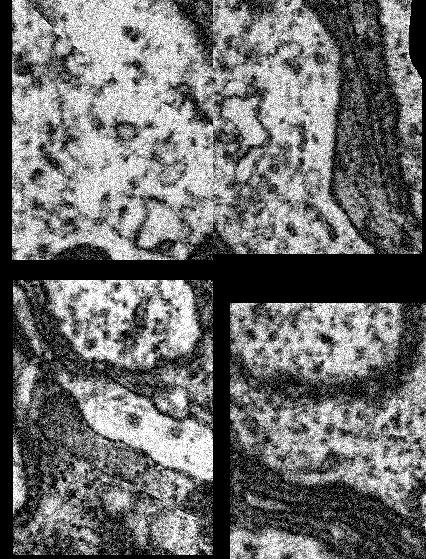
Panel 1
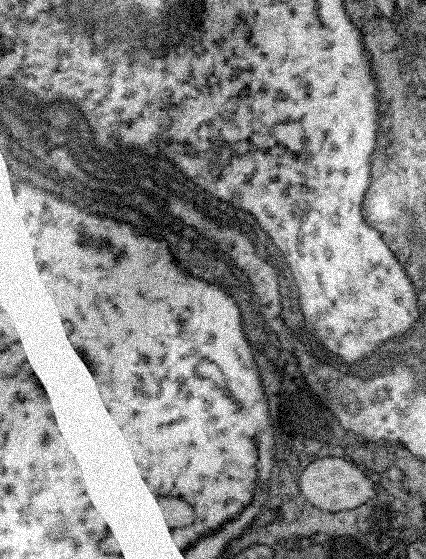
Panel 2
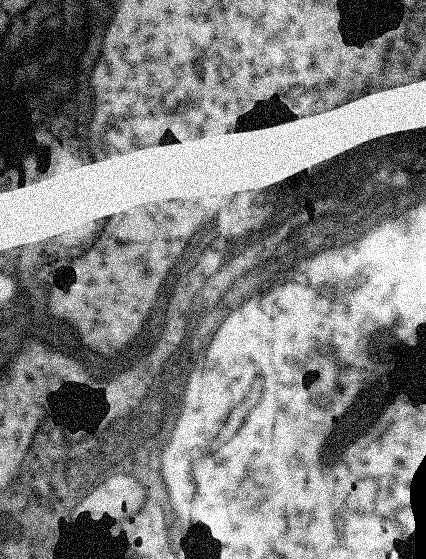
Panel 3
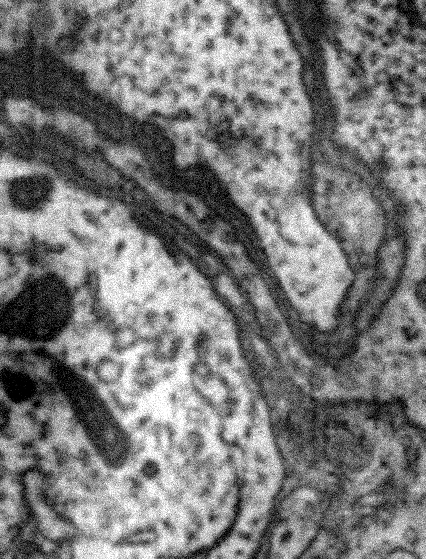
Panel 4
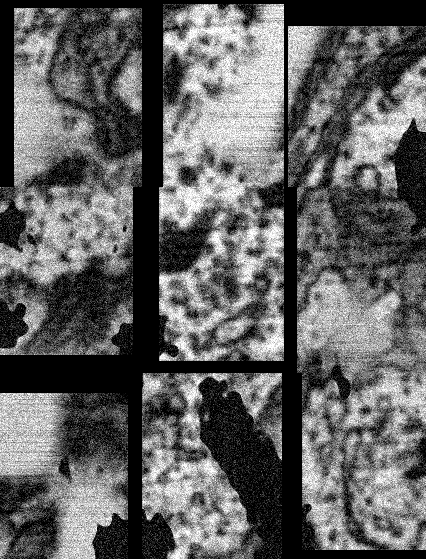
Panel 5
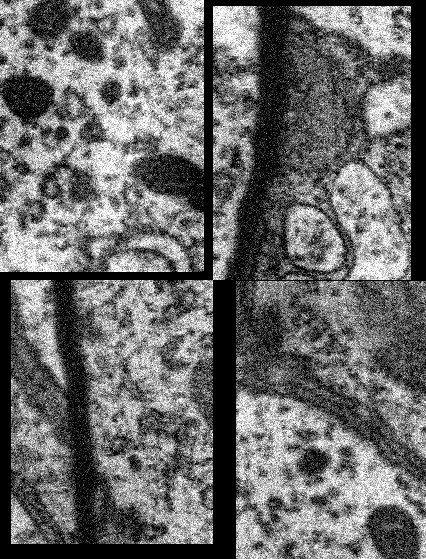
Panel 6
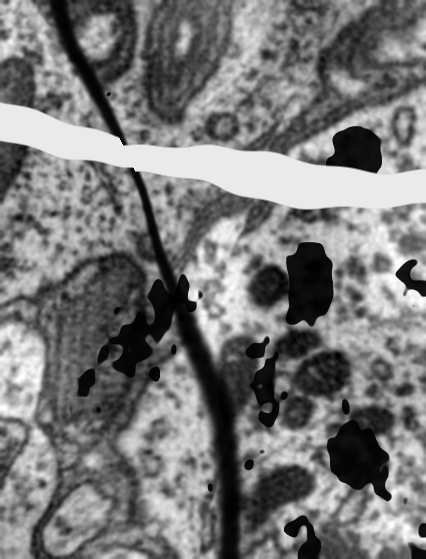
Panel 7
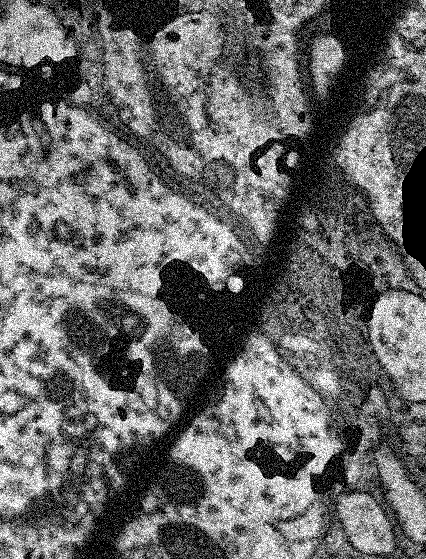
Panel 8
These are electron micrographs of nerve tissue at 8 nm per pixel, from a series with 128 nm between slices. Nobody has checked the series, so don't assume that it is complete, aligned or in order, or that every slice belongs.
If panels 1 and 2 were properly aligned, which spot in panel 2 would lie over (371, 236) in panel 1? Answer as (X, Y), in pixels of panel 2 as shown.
(410, 260)

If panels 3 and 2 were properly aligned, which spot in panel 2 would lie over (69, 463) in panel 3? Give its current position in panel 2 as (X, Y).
(392, 442)

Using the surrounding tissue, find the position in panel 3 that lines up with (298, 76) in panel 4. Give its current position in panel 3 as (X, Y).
(123, 32)

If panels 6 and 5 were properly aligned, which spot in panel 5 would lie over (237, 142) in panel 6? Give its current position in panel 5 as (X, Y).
(365, 405)

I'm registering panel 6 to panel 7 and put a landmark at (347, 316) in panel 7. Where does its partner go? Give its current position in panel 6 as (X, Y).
(309, 554)

